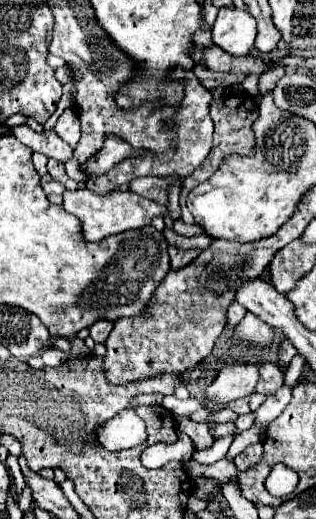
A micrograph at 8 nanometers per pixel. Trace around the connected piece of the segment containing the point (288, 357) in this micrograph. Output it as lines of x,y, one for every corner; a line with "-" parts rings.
282,336
282,342
278,344
278,348
280,348
280,350
278,350
278,366
282,366
282,372
286,372
297,351
292,343
288,342
286,336

